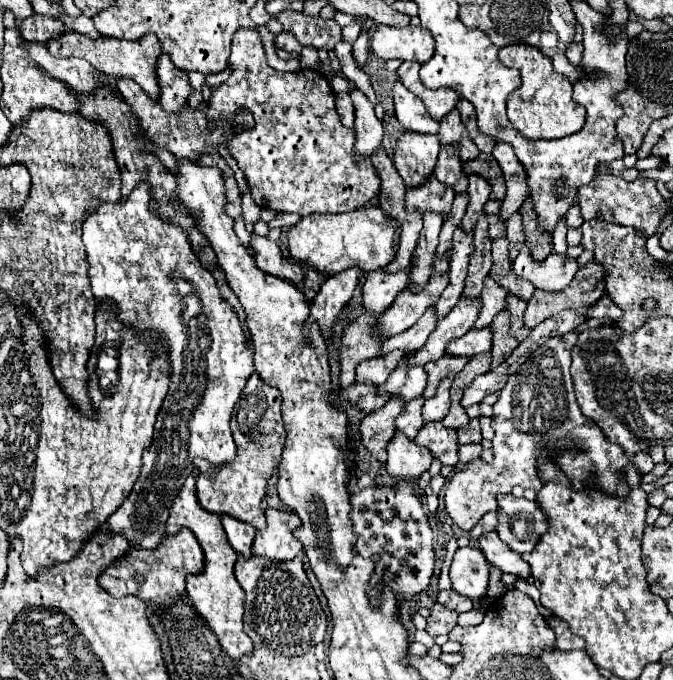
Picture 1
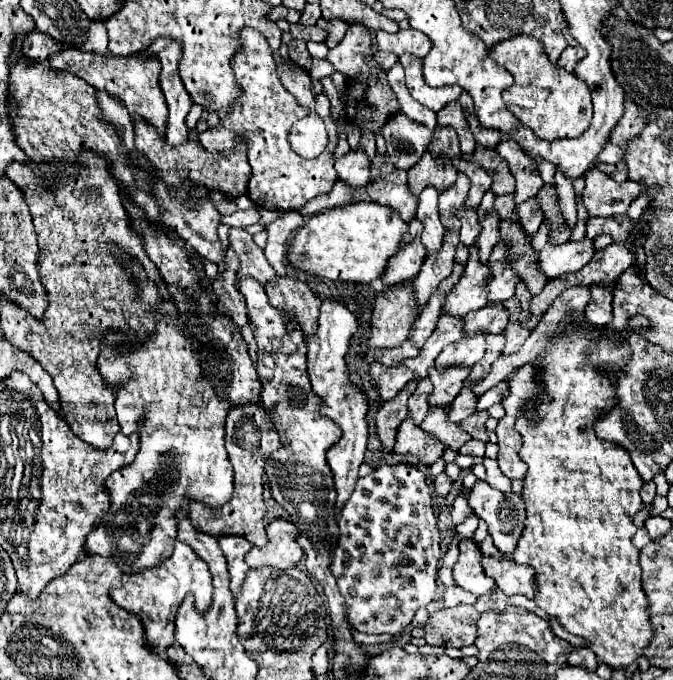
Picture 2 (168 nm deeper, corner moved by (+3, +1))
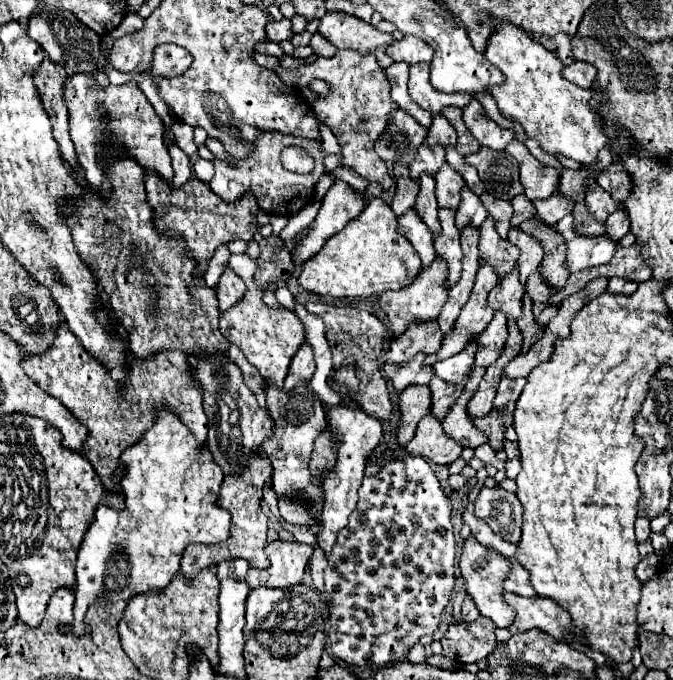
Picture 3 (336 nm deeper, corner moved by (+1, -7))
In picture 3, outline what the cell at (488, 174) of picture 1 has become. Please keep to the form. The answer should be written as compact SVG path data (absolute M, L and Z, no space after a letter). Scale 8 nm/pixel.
M483 146L479 152L465 156L465 160L479 170L487 192L499 196L499 200L511 200L523 192L523 184L519 182L519 164L505 150Z

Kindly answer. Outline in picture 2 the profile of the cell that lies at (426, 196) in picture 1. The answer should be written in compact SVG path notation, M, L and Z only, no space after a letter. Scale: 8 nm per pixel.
M429 152L409 170L409 190L413 196L419 196L423 188L433 186L437 192L445 192L457 180L457 170L453 164L445 164L443 160L433 160Z

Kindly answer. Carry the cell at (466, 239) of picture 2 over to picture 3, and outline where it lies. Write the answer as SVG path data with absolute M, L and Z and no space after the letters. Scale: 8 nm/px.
M463 188L461 190L461 204L457 208L457 228L461 230L467 224L473 224L475 228L479 228L485 218L487 218L487 210L483 208L479 196L475 192L471 192L469 188Z

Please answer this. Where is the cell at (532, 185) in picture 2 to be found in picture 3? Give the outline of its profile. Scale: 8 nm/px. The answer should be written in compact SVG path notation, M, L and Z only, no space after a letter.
M513 140L505 148L507 154L511 154L521 168L521 184L525 186L525 196L529 200L539 200L547 198L557 192L559 188L559 170L553 166L541 164L537 158L529 154L523 142Z

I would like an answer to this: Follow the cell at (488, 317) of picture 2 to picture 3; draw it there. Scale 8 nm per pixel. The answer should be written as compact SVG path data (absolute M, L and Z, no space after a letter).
M519 266L511 270L493 290L489 296L489 304L493 310L503 310L511 318L521 316L521 306L523 306L523 296L525 296L525 286L519 280Z

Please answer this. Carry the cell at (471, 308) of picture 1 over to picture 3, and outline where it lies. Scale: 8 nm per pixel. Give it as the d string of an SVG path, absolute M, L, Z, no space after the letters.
M487 216L487 220L479 226L479 232L481 232L479 240L481 260L491 262L493 268L499 272L499 278L507 276L507 272L511 272L511 268L519 258L519 248L515 244L509 244L497 234L495 220L491 216Z

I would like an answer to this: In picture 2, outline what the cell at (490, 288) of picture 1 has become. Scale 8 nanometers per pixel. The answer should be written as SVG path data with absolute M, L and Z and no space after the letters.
M497 244L489 256L489 304L497 304L497 302L505 302L509 298L513 298L515 294L515 286L517 286L517 276L513 276L513 272L509 272L509 264L505 264L505 244Z

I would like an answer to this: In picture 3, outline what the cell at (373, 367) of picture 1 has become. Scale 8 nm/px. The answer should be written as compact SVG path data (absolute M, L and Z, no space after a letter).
M437 320L419 322L419 324L409 326L403 334L391 340L389 350L385 352L383 361L401 366L403 362L411 360L411 356L415 356L419 352L435 354L441 348L441 342L443 342L443 332L439 332Z

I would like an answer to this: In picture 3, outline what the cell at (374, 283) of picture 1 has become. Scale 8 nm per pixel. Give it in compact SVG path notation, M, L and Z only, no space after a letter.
M413 208L399 216L397 232L401 236L405 236L413 244L413 248L417 250L417 254L423 260L423 266L427 266L427 264L431 264L435 260L435 248L431 244L433 234L427 228L427 224L423 224L423 220L419 220L419 214Z

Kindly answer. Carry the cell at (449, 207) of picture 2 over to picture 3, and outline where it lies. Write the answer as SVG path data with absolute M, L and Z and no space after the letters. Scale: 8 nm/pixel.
M445 162L439 172L433 176L437 182L437 202L443 208L457 208L459 206L459 192L465 186L465 180Z

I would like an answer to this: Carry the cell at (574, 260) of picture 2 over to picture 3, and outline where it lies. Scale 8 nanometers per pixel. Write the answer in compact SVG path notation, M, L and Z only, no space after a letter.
M571 212L563 220L559 220L557 230L559 230L559 234L565 236L565 242L567 242L569 272L579 272L583 268L607 264L619 246L619 242L609 236L581 236L581 234L577 234Z

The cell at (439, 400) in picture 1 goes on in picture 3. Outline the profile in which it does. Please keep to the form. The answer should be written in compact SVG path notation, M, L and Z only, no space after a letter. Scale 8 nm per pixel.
M475 338L467 344L467 348L463 348L463 352L459 352L447 360L435 362L433 368L439 378L443 378L447 382L459 382L469 372L473 360L475 360Z

